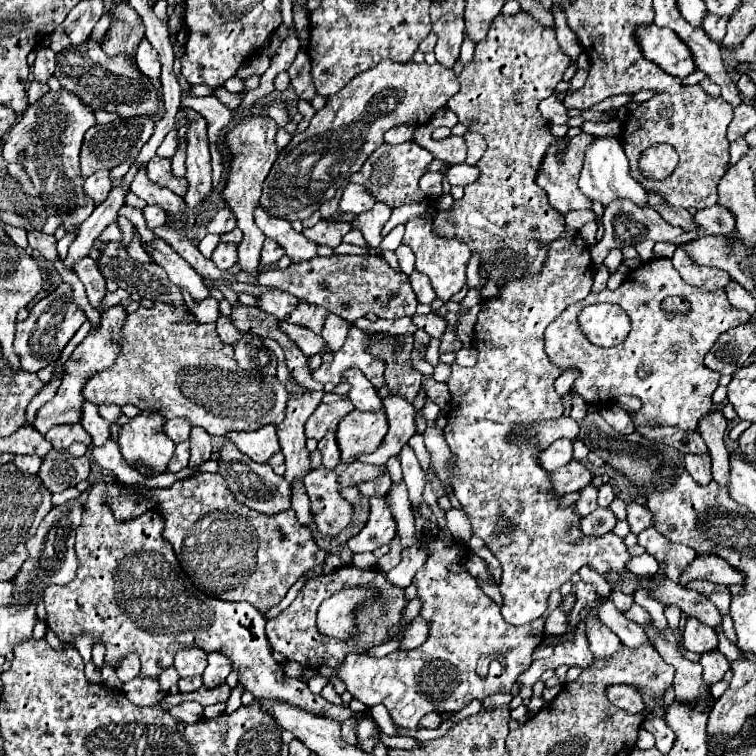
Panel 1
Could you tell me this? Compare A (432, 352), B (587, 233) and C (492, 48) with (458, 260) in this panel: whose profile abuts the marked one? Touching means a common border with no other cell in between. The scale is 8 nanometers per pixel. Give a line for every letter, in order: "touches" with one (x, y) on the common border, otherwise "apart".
A: apart
B: apart
C: touches (449, 237)

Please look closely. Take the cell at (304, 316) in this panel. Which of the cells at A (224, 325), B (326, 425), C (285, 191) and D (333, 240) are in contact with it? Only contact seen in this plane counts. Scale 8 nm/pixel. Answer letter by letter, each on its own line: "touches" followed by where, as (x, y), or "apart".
A: apart
B: apart
C: apart
D: apart

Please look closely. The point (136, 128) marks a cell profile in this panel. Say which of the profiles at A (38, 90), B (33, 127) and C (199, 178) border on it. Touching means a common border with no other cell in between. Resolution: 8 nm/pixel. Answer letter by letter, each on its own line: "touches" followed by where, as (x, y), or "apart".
A: apart
B: touches (79, 151)
C: apart

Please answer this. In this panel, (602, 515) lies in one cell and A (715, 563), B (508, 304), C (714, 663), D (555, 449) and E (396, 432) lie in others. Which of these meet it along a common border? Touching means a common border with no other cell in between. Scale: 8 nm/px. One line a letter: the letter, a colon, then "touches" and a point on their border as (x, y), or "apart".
A: apart
B: touches (591, 534)
C: apart
D: apart
E: apart

